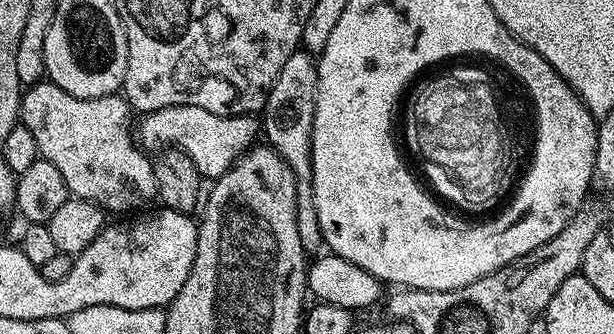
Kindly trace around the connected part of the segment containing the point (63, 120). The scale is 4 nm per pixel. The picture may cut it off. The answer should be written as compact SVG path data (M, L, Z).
M41 82L25 87L20 98L20 119L34 134L41 157L54 162L62 174L69 193L75 199L97 204L105 213L132 212L147 200L155 201L156 173L149 153L138 143L134 124L128 121L130 109L123 95L113 94L102 98L78 98L51 82Z

